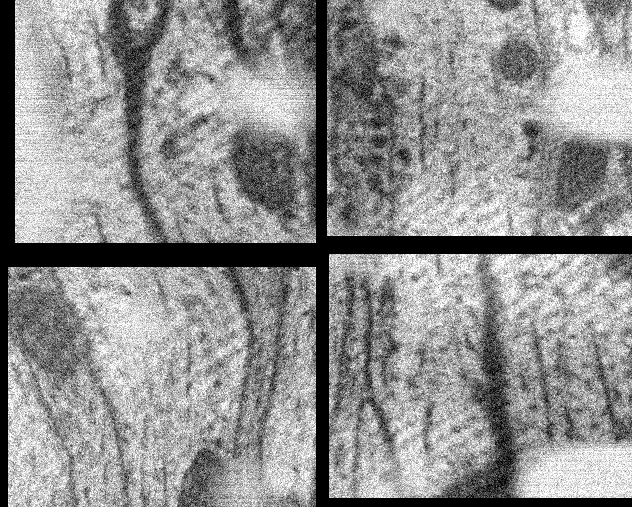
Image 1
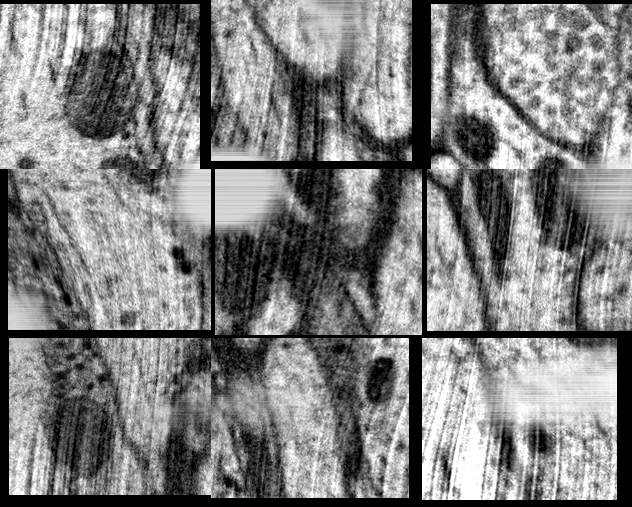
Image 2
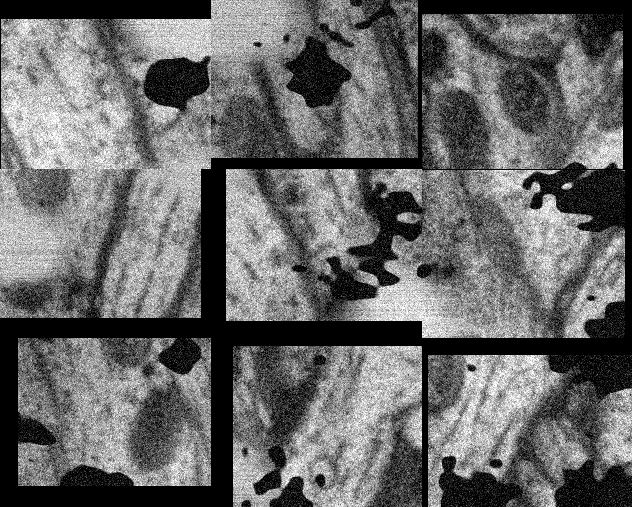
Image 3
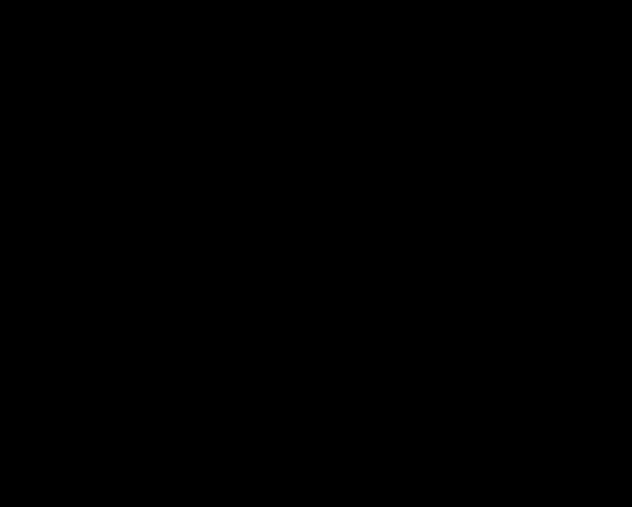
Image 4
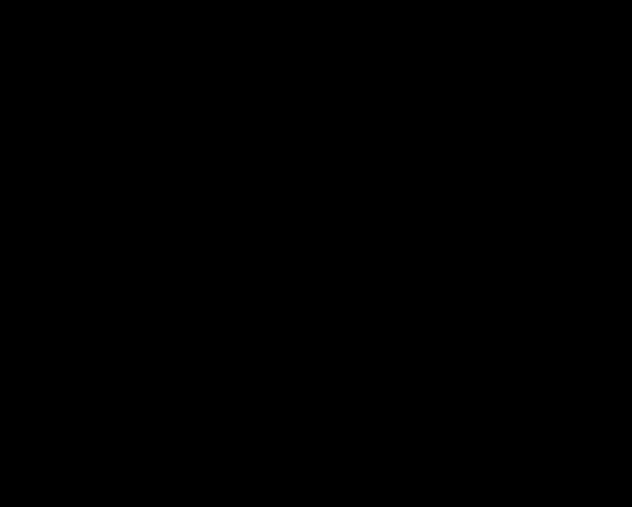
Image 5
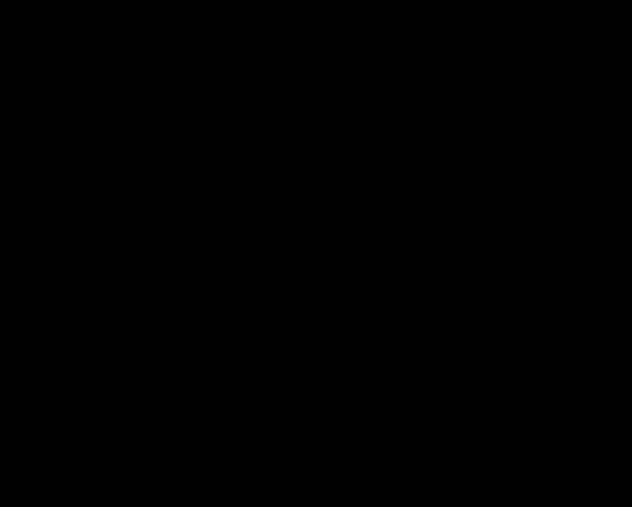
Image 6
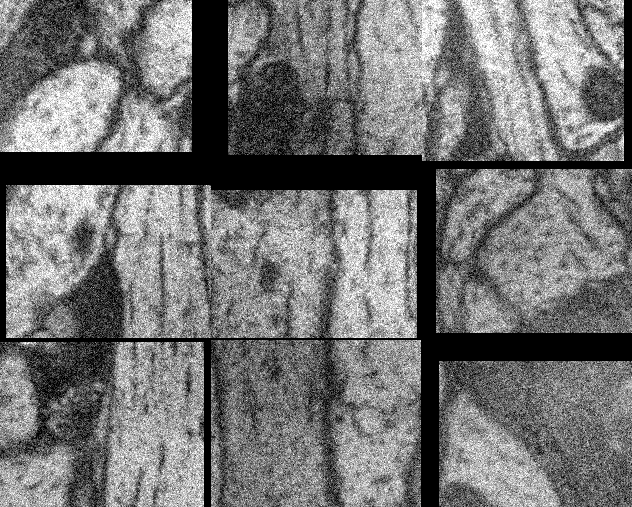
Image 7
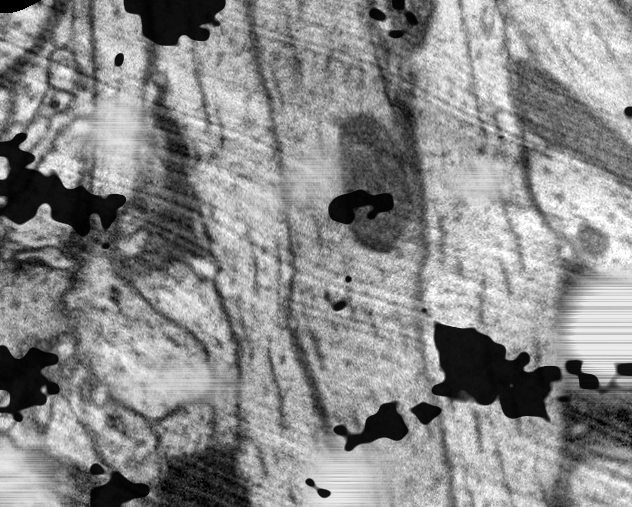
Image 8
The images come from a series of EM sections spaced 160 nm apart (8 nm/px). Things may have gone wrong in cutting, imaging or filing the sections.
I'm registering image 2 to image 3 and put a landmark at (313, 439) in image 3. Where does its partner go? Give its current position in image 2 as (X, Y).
(312, 180)

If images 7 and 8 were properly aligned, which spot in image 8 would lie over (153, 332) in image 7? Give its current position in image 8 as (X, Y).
(510, 346)

